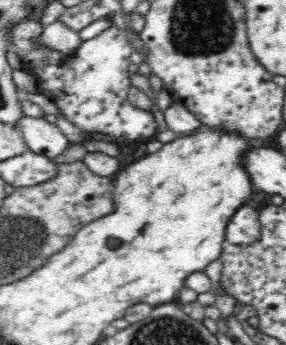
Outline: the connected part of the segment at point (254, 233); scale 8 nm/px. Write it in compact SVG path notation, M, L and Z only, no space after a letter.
M243 205L231 217L226 228L226 240L230 245L249 246L260 241L261 225L259 211Z

